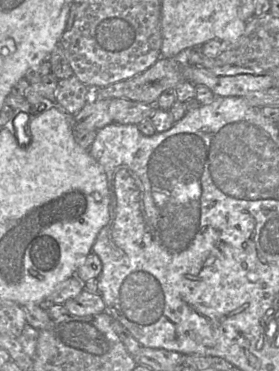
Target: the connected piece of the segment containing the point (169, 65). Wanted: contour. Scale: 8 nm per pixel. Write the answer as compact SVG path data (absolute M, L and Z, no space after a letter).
M160 58L145 72L100 88L98 100L121 98L154 105L162 92L185 81L182 74L185 64L184 60Z

